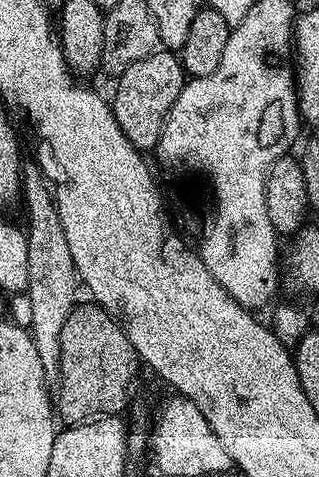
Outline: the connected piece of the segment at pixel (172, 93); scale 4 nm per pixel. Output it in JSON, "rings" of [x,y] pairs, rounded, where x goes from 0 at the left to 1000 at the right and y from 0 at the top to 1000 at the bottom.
{"rings":[[[489,103],[486,111],[404,134],[370,157],[361,199],[345,199],[342,220],[379,277],[436,317],[483,317],[498,304],[498,287],[536,220],[574,191],[580,149],[574,132],[539,107]]]}

